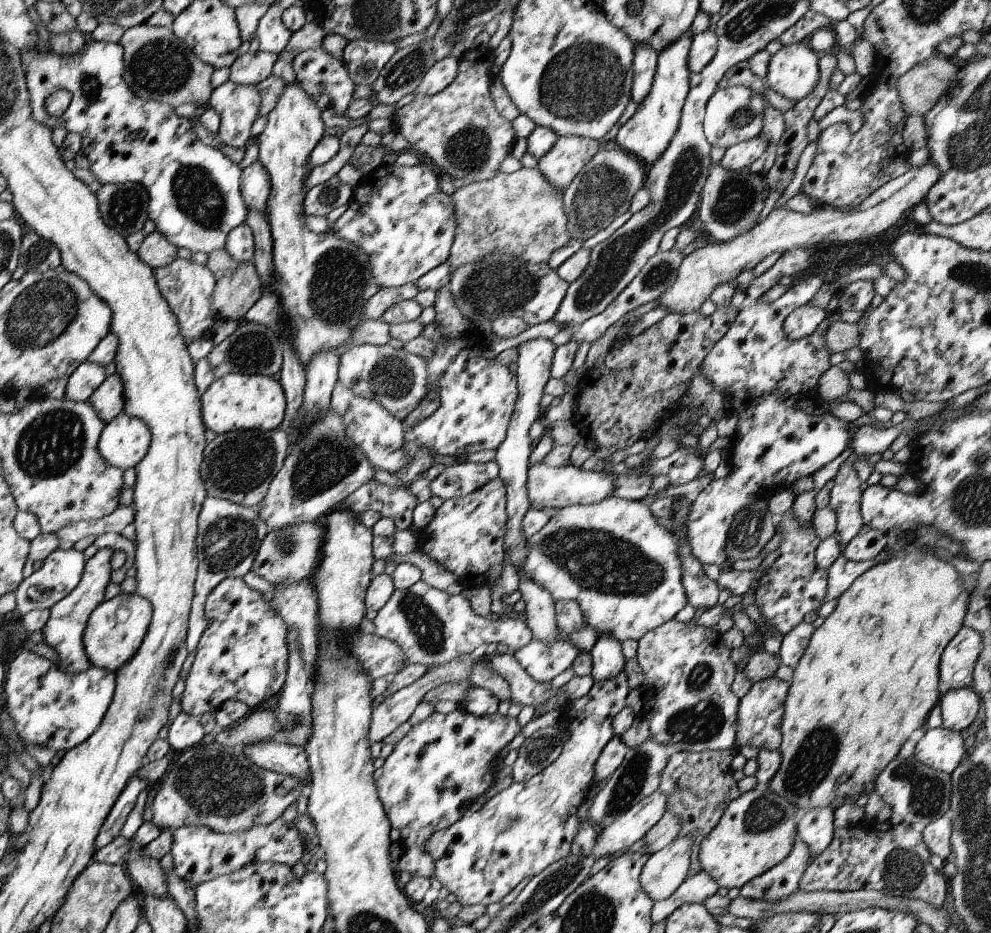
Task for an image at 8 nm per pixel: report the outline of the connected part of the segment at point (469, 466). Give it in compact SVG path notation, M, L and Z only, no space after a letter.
M461 462L447 466L437 478L431 480L429 488L433 498L441 498L445 502L467 496L497 476L499 476L497 462L487 462L487 464Z

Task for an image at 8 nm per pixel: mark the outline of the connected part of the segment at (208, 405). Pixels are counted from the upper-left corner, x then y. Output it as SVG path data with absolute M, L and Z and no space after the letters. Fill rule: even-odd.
M227 374L215 380L207 392L201 396L201 420L207 430L213 430L217 436L233 430L259 430L271 432L279 428L279 422L285 414L285 392L279 382L267 376L245 376Z

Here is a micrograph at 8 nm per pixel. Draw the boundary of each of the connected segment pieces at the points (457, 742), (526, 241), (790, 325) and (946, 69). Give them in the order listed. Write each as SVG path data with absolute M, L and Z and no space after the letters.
M457 708L449 714L427 714L419 724L411 726L409 732L393 746L393 752L385 758L381 768L373 772L375 788L379 794L379 800L383 804L383 810L391 822L391 828L397 828L401 834L401 846L403 854L395 862L395 874L407 872L419 878L431 878L435 872L433 858L425 850L427 840L441 830L447 830L457 820L461 820L461 814L495 782L495 776L491 774L491 764L495 758L499 758L499 752L521 732L515 718L499 716L497 712L493 716L477 718L463 708Z
M533 168L513 174L497 172L487 182L469 182L451 194L455 208L455 236L447 256L451 270L479 262L483 256L505 252L521 256L529 264L547 264L549 254L569 242L567 214L563 212L563 192L547 184L545 176Z
M799 306L795 308L783 322L783 332L787 334L789 340L803 340L811 336L817 326L829 318L829 314L823 308L813 308L813 306Z
M937 52L897 78L897 94L905 116L925 116L949 90L959 68Z

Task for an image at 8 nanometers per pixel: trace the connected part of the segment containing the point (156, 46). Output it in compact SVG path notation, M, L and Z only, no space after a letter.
M145 24L133 26L123 32L119 40L123 48L123 80L127 88L141 100L155 100L161 104L171 104L173 108L193 102L193 104L207 104L213 92L211 88L211 74L213 66L205 64L197 58L191 48L181 42L173 30L167 28L149 28Z

